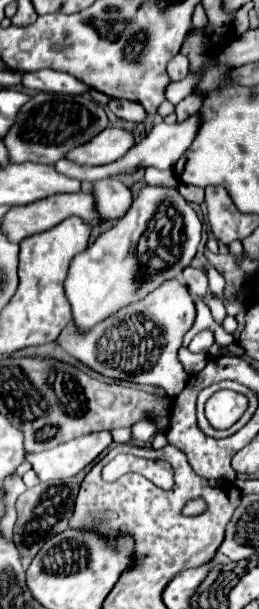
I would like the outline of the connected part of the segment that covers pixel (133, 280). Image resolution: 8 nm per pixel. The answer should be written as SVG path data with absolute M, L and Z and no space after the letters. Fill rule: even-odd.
M145 186L131 204L129 212L119 218L113 228L103 232L85 252L77 254L71 262L69 276L65 280L65 296L71 304L71 320L77 330L87 332L95 328L95 324L99 324L103 318L119 312L119 308L125 308L135 300L145 298L165 280L179 278L183 268L187 268L195 258L199 240L201 220L197 218L195 210L183 200L183 196L175 188ZM155 216L171 216L171 234L177 234L177 238L173 238L169 244L165 242L167 258L157 256L159 266L157 270L149 272L149 266L139 260L137 244Z

